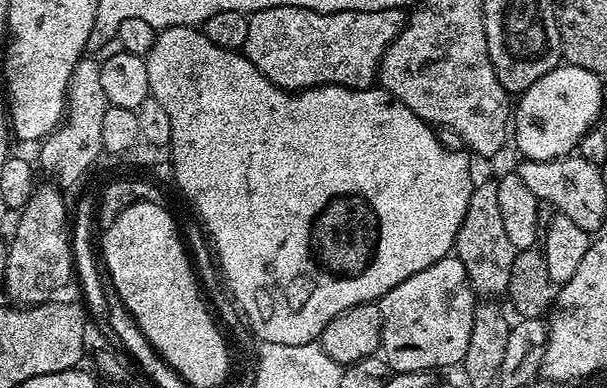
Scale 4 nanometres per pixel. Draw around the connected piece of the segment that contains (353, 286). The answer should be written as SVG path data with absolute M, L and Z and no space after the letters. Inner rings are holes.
M174 26L174 28L162 28L154 36L157 37L154 38L149 52L147 51L145 65L147 66L147 74L149 75L149 91L157 99L159 106L163 106L163 110L167 110L167 118L171 118L171 138L169 139L168 147L171 149L173 176L177 179L177 184L181 187L182 194L193 203L194 210L201 215L201 220L205 223L205 228L209 231L210 238L213 239L213 248L217 251L217 260L221 263L221 272L225 275L225 280L229 283L229 288L233 291L233 296L237 299L237 304L241 307L242 314L249 319L249 328L258 336L258 341L267 344L279 342L283 346L312 344L320 337L323 326L327 326L327 322L331 322L331 318L335 318L335 314L343 314L343 310L347 310L351 306L372 304L380 301L381 297L387 294L387 290L399 286L399 282L411 278L411 274L419 274L419 270L427 270L427 266L439 262L454 251L457 243L457 231L467 214L467 206L471 202L471 194L475 187L475 180L469 177L470 157L464 151L461 151L462 153L448 152L441 145L440 138L436 136L438 133L430 125L426 124L425 121L420 120L411 109L403 106L401 100L396 100L391 93L385 91L380 86L344 88L338 84L324 84L318 88L303 88L300 90L277 88L259 70L255 70L255 66L244 54L231 48L215 46L215 42L208 40L204 31L198 30L196 27L184 28L183 26Z

